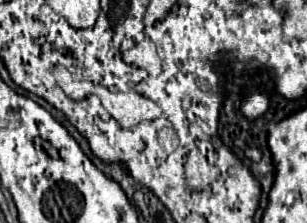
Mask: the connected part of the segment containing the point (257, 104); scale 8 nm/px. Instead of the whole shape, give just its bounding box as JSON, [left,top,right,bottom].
[242,90,268,120]

